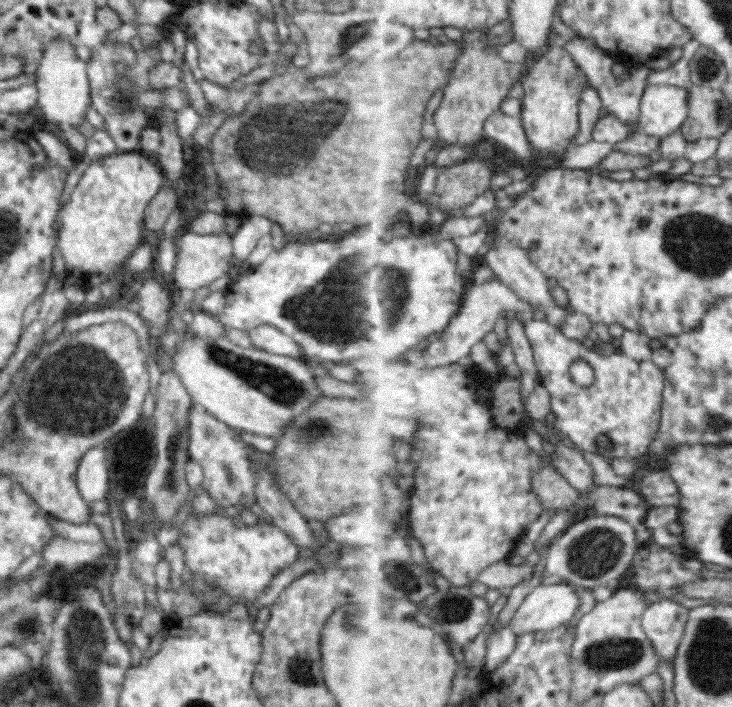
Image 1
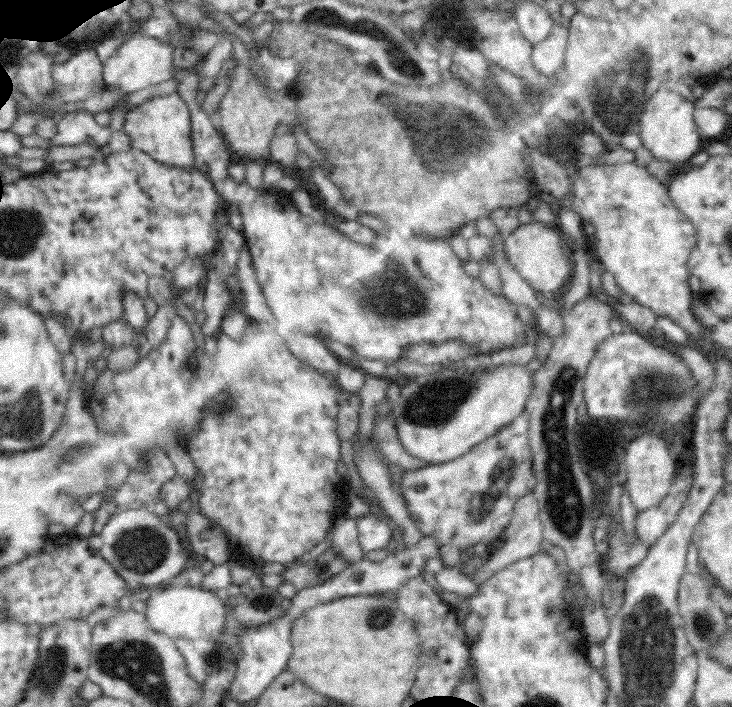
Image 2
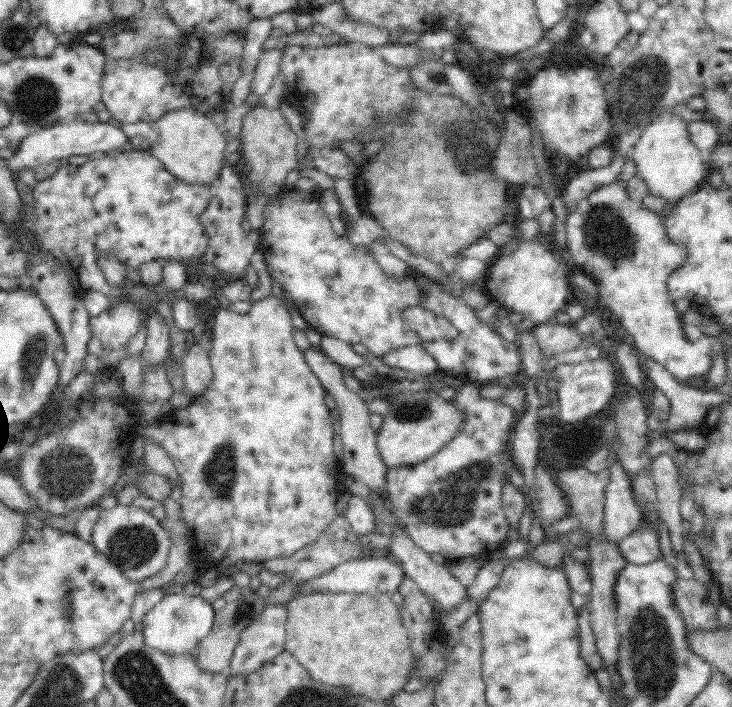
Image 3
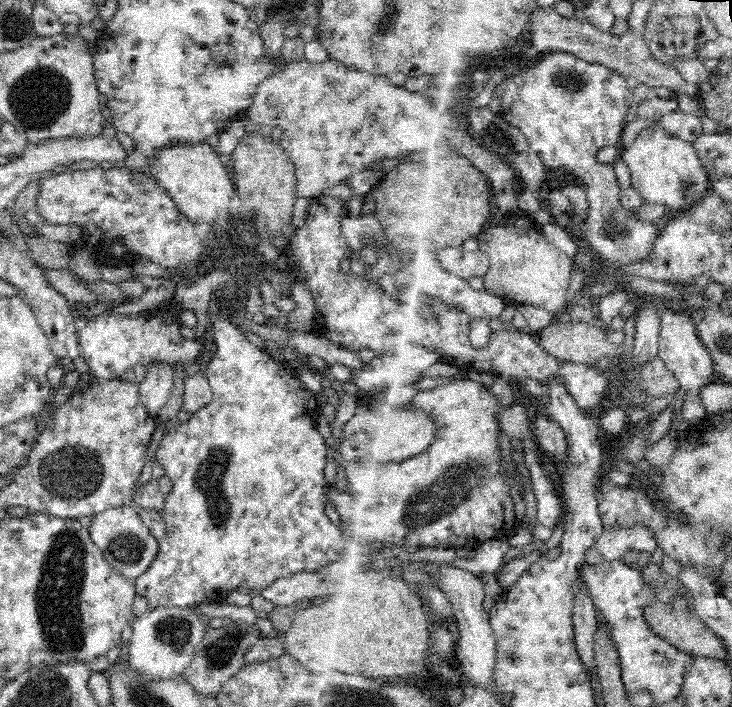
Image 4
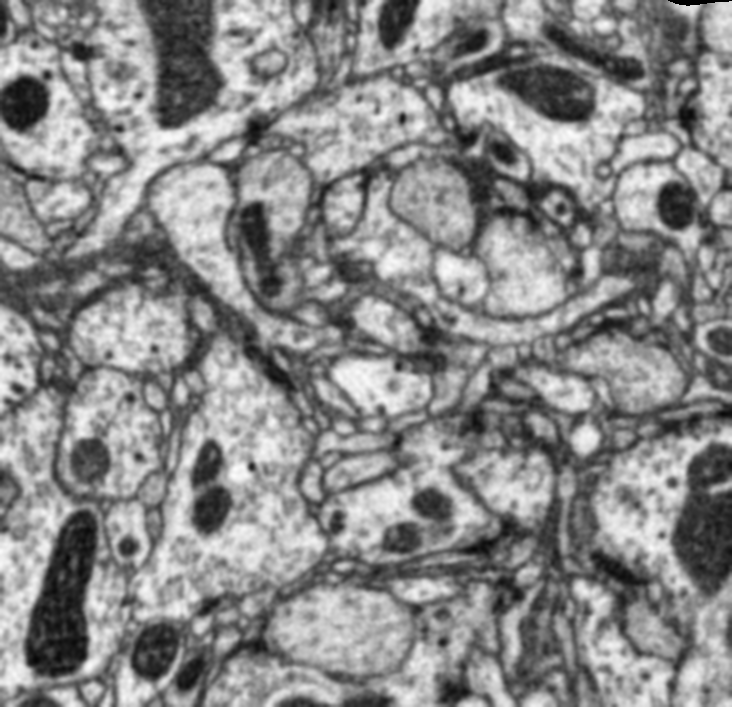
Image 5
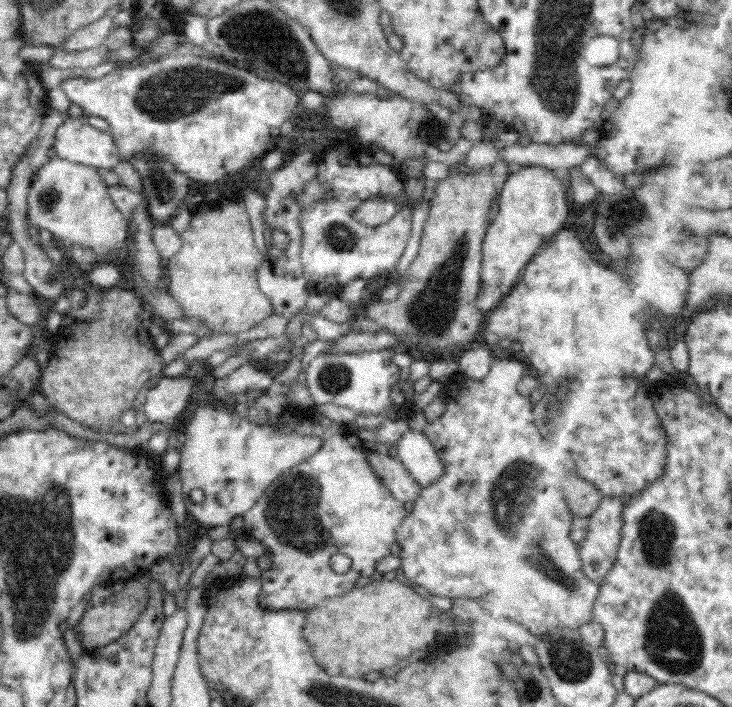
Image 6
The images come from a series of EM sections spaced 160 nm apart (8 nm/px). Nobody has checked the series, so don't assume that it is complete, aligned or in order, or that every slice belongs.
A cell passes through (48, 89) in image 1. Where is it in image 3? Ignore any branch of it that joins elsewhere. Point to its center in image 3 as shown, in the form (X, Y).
(664, 156)

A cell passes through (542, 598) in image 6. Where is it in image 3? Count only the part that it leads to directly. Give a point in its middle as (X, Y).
(263, 476)

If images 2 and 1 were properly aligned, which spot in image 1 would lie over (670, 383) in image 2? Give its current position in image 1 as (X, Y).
(68, 379)

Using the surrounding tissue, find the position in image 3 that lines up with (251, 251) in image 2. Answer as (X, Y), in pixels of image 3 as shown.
(259, 239)

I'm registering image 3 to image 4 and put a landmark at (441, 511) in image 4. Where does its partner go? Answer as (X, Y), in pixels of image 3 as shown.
(431, 524)

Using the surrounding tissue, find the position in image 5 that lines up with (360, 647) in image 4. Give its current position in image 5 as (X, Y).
(338, 652)

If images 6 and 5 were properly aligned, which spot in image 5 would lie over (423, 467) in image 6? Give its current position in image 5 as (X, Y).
(298, 475)

